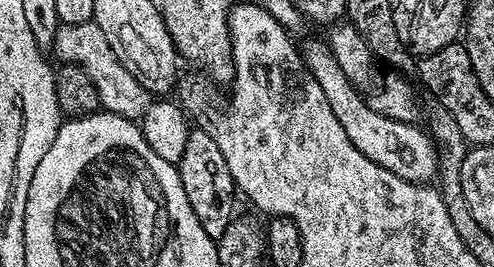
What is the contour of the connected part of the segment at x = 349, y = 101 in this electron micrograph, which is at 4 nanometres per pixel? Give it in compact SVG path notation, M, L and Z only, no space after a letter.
M322 40L319 41L307 41L301 45L303 61L313 79L317 79L321 91L325 91L325 99L329 99L329 111L337 115L337 123L341 123L345 135L349 135L349 143L353 143L361 155L373 159L385 167L385 171L393 171L393 175L401 179L416 183L434 182L439 172L435 142L418 124L410 125L389 119L389 115L377 115L377 111L369 107L367 97L359 94L362 92L349 79L345 79L345 73L341 67L337 67L337 59L333 59L330 48Z

